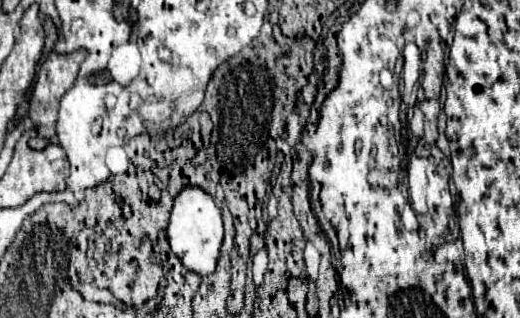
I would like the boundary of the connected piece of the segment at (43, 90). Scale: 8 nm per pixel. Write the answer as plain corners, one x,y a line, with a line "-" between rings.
79,49
71,55
59,55
59,53
49,53
49,57
43,61
43,65
37,71
37,79
33,85
33,93
31,93
31,109
29,109
29,117
39,133
39,137
43,139
51,139
55,135
53,127
55,127
55,119
57,119
57,111
59,111
59,99
63,97
63,93
73,85
73,81
77,79
77,71
79,71
79,63
87,57
85,49

